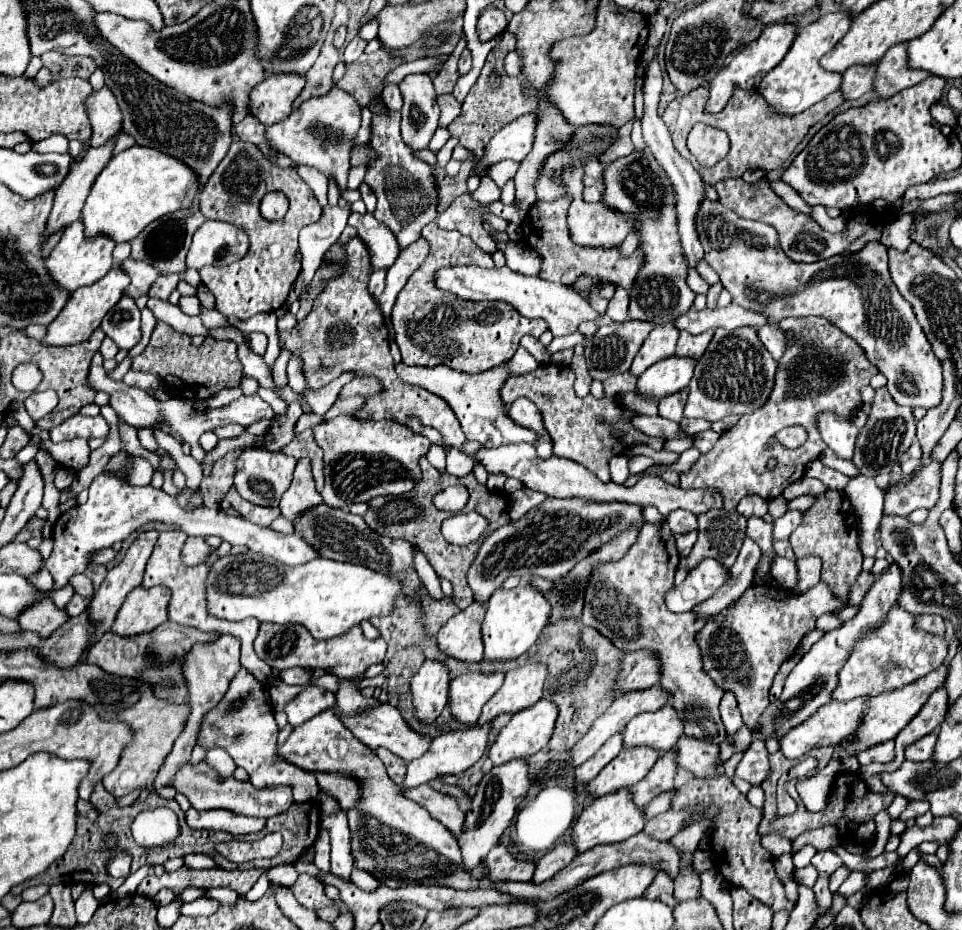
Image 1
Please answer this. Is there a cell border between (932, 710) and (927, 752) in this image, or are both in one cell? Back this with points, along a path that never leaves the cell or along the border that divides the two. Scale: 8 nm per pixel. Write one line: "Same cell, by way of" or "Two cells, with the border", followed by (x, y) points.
Two cells, with the border (905, 759), (906, 748), (909, 748), (914, 742), (921, 740), (924, 736), (936, 731)

